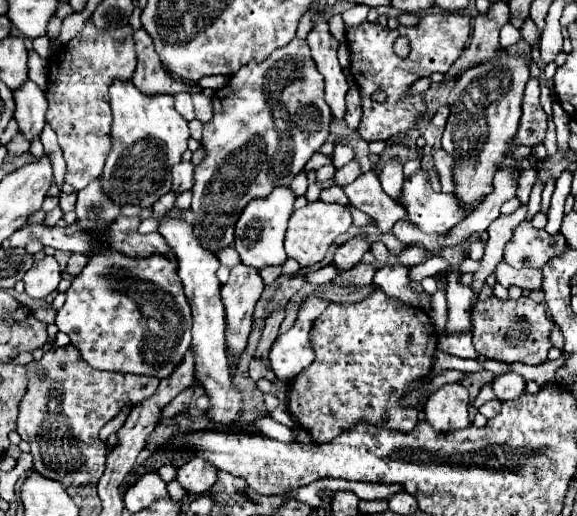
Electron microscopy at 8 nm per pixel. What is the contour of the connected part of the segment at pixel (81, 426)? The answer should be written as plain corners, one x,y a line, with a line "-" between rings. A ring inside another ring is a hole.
73,345
57,347
57,355
43,355
37,365
27,365
29,385
19,403
19,419
17,419
17,433
23,441
31,445
33,465
35,469
55,481
61,481
65,487
77,487
87,483
97,483
101,473
105,471
105,457
107,449
105,443
99,439
99,429
111,421
117,413
125,407
135,407
137,403
149,399
159,385
159,379
133,375
133,373
113,373
113,371
95,371
91,369
79,355

